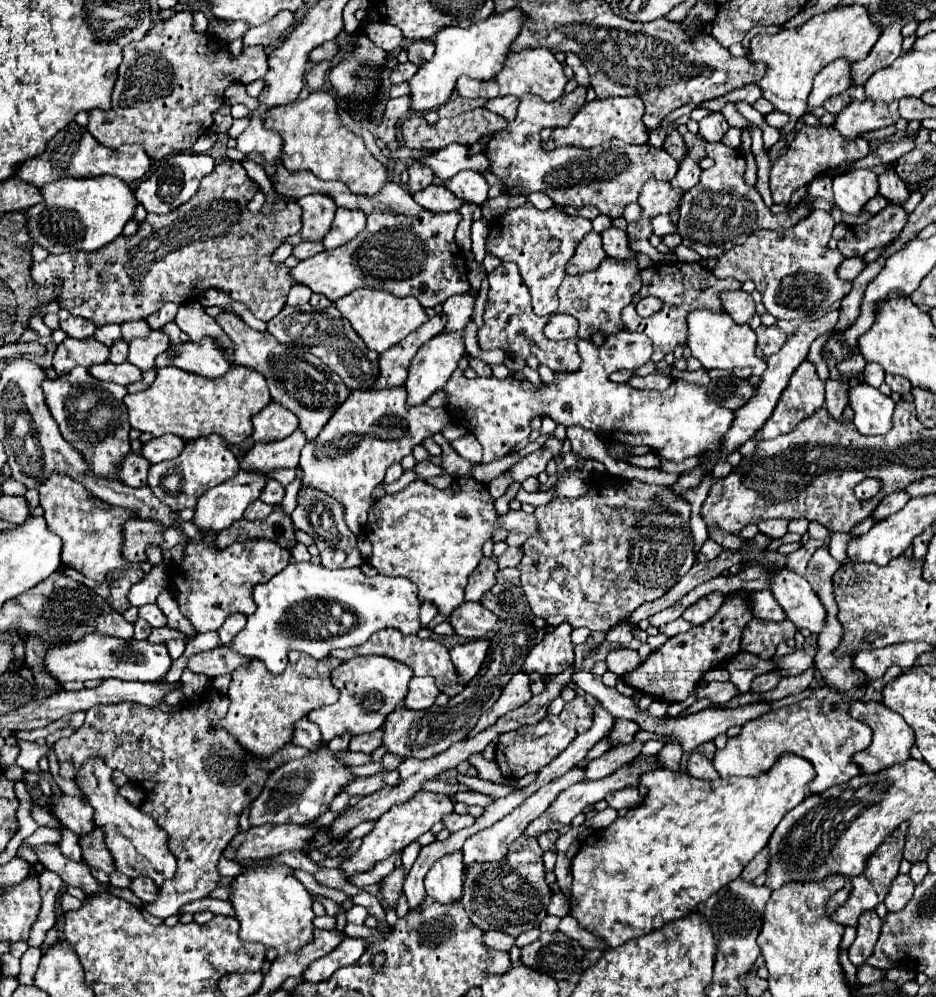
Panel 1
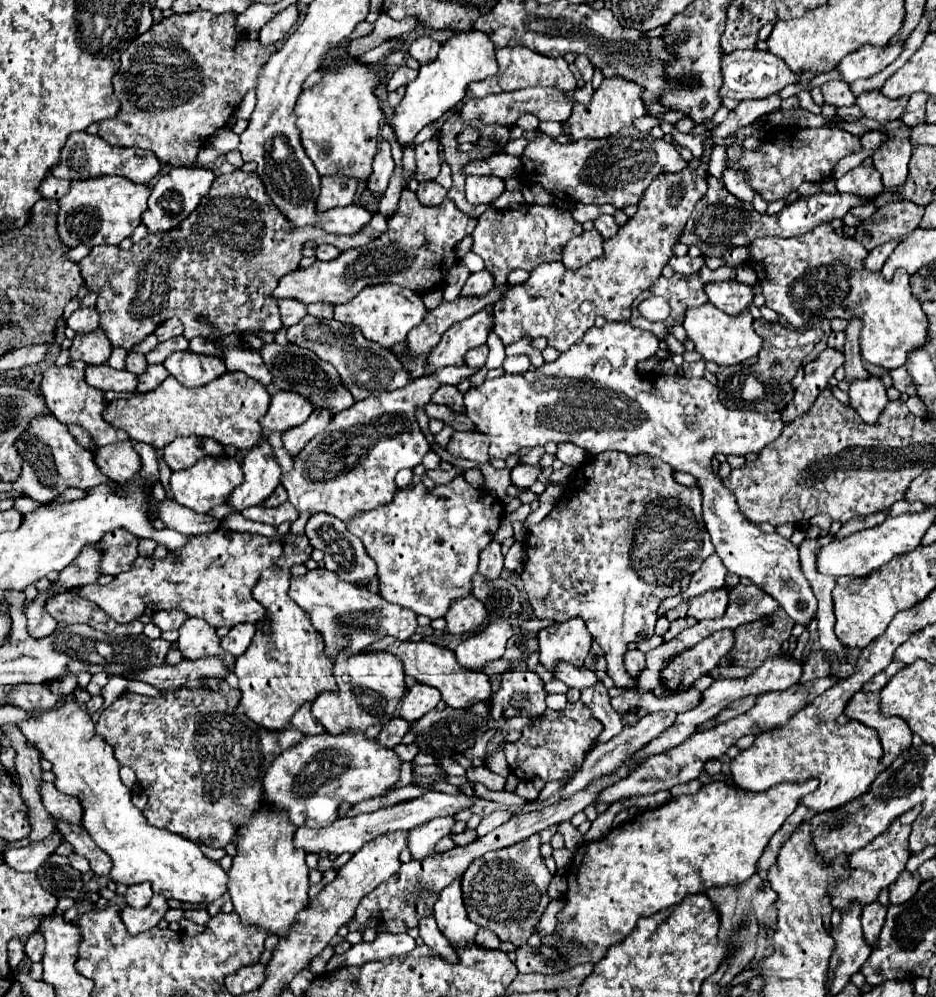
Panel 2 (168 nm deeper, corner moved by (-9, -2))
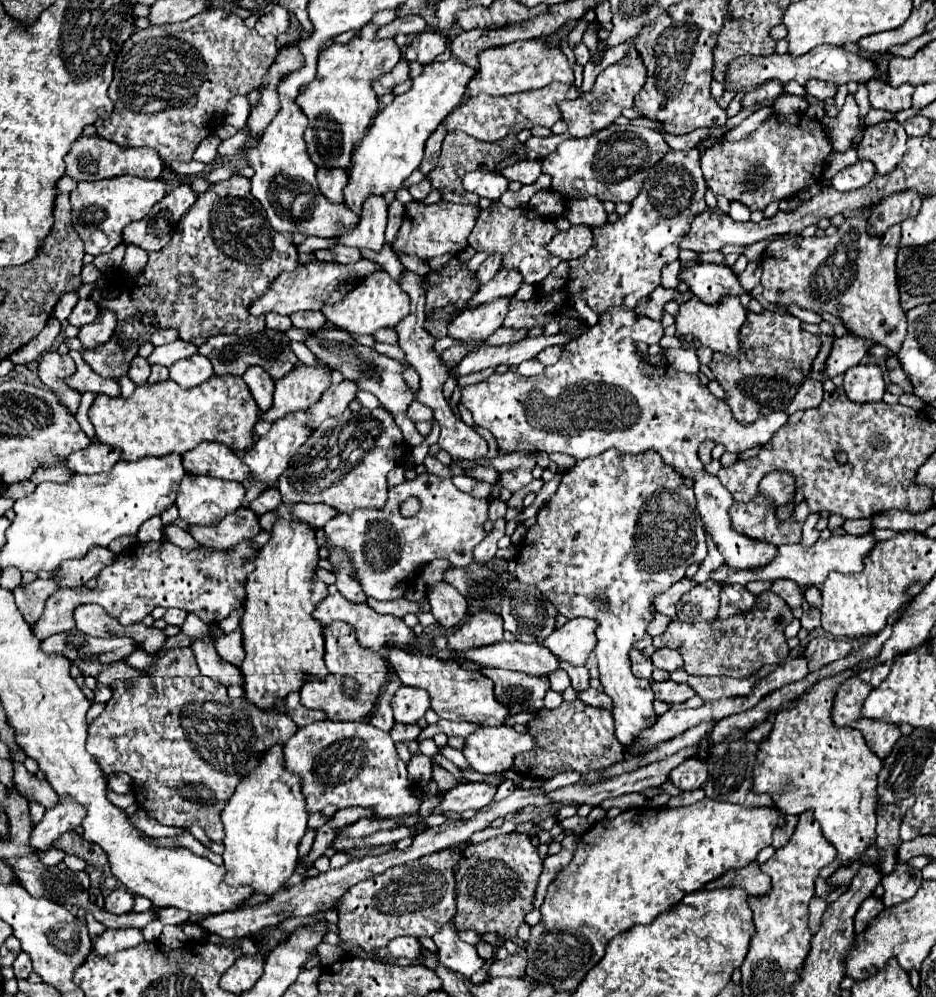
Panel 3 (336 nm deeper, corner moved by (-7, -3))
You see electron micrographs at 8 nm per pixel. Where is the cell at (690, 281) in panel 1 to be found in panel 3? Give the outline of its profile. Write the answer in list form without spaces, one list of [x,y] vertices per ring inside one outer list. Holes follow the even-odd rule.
[[[659,286],[657,290],[653,290],[653,294],[641,298],[641,302],[635,306],[635,312],[641,314],[641,316],[647,316],[651,320],[661,320],[661,316],[665,314],[663,312],[663,306],[669,302],[669,300],[675,300],[677,304],[685,302],[687,298],[693,298],[693,292],[687,290],[687,292],[679,292],[679,290],[667,290],[663,286]]]

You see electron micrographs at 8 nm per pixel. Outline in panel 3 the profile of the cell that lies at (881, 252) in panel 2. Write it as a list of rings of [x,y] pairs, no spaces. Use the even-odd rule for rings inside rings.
[[[899,224],[891,226],[881,238],[881,246],[895,246],[899,242],[899,238],[901,238],[901,226]]]

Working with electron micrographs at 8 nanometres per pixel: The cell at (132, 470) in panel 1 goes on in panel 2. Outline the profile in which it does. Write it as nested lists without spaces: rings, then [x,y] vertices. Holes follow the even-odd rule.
[[[119,441],[95,449],[93,461],[99,467],[99,471],[115,483],[131,479],[135,473],[139,473],[141,465],[139,455],[133,449],[131,441]]]

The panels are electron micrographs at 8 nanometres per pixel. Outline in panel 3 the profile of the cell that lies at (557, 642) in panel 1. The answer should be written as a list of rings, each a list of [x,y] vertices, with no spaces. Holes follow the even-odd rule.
[[[573,618],[565,626],[555,628],[543,646],[571,666],[585,666],[587,656],[597,644],[595,628],[597,622],[591,618]]]

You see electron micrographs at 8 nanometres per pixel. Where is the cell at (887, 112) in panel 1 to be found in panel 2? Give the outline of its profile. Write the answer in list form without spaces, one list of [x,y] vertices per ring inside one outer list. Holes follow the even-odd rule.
[[[879,89],[861,93],[857,97],[857,105],[861,107],[863,115],[869,119],[877,121],[891,121],[891,119],[901,119],[905,113],[909,97],[899,97],[899,99],[889,99],[885,97]]]

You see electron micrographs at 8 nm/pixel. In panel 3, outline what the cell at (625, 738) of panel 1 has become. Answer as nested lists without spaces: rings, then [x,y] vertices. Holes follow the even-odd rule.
[[[727,584],[721,590],[721,608],[717,620],[725,620],[743,612],[749,612],[757,602],[757,596],[751,594],[741,584]]]

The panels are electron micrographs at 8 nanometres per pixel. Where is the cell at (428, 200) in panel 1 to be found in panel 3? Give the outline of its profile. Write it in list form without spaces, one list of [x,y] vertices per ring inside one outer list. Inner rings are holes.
[[[423,178],[419,184],[415,184],[415,186],[411,186],[409,188],[409,192],[411,192],[411,196],[413,196],[413,200],[425,200],[427,198],[427,194],[431,192],[431,182],[429,182],[429,178]]]

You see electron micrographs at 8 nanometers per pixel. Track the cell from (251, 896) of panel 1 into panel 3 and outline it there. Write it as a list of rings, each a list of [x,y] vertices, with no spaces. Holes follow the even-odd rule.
[[[273,746],[261,758],[257,770],[253,770],[237,788],[235,794],[229,798],[229,804],[221,812],[221,820],[225,824],[225,884],[229,886],[249,886],[255,894],[273,896],[287,888],[287,880],[299,866],[299,844],[307,832],[307,814],[305,814],[305,798],[301,794],[299,778],[289,774],[283,768],[283,748]]]

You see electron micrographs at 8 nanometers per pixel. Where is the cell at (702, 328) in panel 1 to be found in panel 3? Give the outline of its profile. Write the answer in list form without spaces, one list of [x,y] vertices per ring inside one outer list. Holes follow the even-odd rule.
[[[727,296],[717,306],[709,306],[709,304],[701,302],[699,298],[691,298],[679,306],[675,326],[677,326],[679,336],[693,336],[695,340],[699,340],[703,346],[711,348],[713,352],[721,352],[725,356],[739,358],[743,354],[741,342],[739,342],[739,330],[745,322],[745,316],[747,316],[747,310],[741,306],[739,298]]]

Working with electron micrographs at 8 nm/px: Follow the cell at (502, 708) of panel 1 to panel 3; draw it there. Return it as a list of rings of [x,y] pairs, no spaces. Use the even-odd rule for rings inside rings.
[[[483,668],[481,674],[495,682],[495,698],[509,708],[509,714],[535,714],[543,708],[543,696],[549,690],[549,680],[545,676],[529,676],[525,672],[501,668]]]

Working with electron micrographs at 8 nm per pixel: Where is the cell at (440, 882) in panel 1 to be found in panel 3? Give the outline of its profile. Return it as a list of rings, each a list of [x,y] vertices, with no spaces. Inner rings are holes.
[[[447,922],[433,936],[433,942],[437,946],[437,956],[439,956],[441,964],[447,966],[449,970],[461,972],[465,976],[473,976],[485,964],[485,960],[477,954],[475,946],[471,946],[459,938],[459,932],[453,926],[453,922]]]

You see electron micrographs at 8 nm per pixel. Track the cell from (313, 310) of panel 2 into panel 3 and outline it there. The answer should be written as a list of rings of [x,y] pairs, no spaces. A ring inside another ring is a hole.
[[[305,312],[305,314],[293,314],[291,316],[295,328],[305,328],[305,330],[317,330],[321,328],[327,320],[323,312]]]

